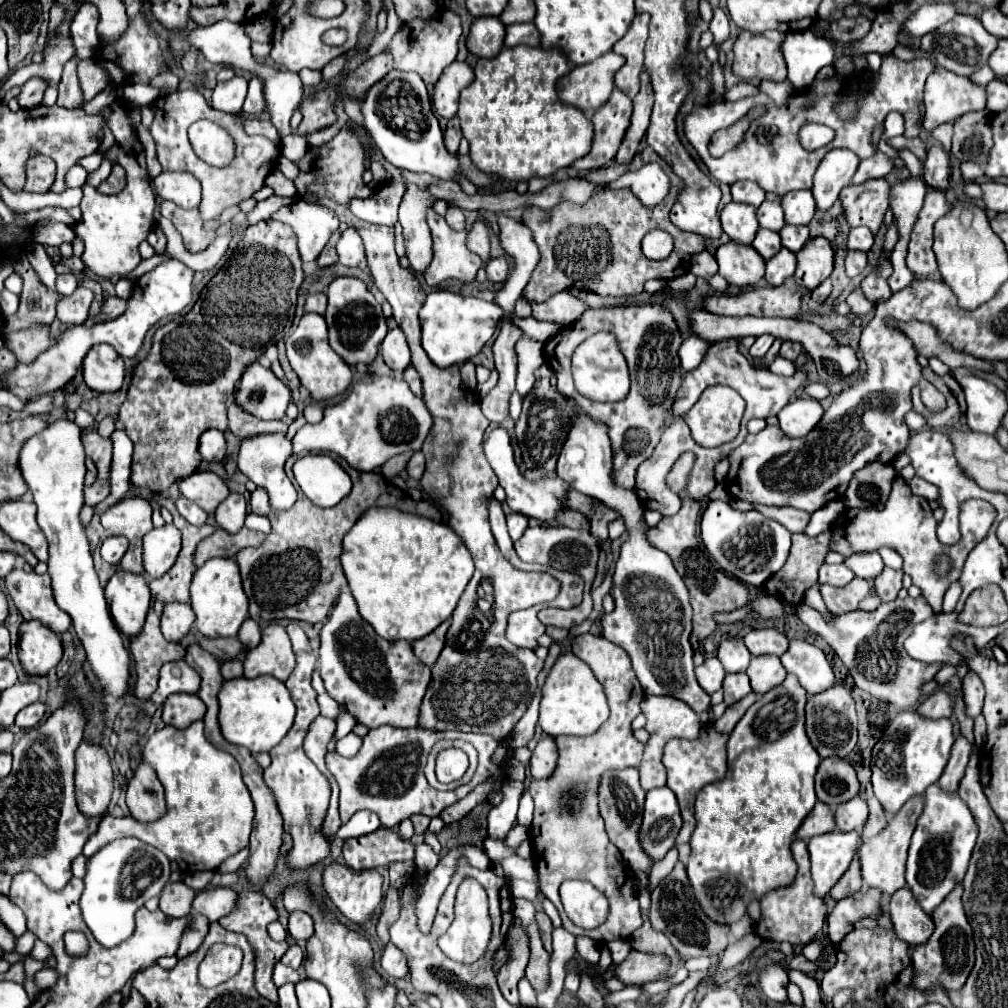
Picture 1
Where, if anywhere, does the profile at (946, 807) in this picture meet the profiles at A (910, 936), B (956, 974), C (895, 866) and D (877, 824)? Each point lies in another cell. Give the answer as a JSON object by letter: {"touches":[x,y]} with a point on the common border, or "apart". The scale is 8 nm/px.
{"A":{"touches":[917,901]},"B":{"touches":[945,897]},"C":{"touches":[910,841]},"D":"apart"}

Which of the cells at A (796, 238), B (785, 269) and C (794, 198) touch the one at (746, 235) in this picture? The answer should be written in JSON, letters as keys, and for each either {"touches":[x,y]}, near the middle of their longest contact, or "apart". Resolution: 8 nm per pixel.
{"A":"apart","B":"apart","C":"apart"}

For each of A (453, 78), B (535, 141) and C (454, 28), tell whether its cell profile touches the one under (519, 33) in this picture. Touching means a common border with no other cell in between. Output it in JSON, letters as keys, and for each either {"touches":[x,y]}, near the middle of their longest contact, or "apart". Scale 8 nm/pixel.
{"A":"apart","B":{"touches":[522,44]},"C":"apart"}

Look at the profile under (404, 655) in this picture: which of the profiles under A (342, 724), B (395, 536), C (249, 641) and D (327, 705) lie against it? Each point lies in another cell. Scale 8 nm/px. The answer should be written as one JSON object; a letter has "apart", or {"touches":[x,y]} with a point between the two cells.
{"A":{"touches":[350,714]},"B":{"touches":[371,624]},"C":"apart","D":{"touches":[334,699]}}

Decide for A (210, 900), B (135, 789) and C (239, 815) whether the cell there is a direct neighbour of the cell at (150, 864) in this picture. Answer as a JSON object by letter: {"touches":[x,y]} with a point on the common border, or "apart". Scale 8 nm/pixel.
{"A":"apart","B":"apart","C":{"touches":[137,839]}}

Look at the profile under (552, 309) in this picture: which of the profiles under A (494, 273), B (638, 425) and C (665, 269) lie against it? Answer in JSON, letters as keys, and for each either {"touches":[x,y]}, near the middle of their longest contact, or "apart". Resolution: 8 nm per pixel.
{"A":"apart","B":{"touches":[578,319]},"C":{"touches":[550,298]}}

